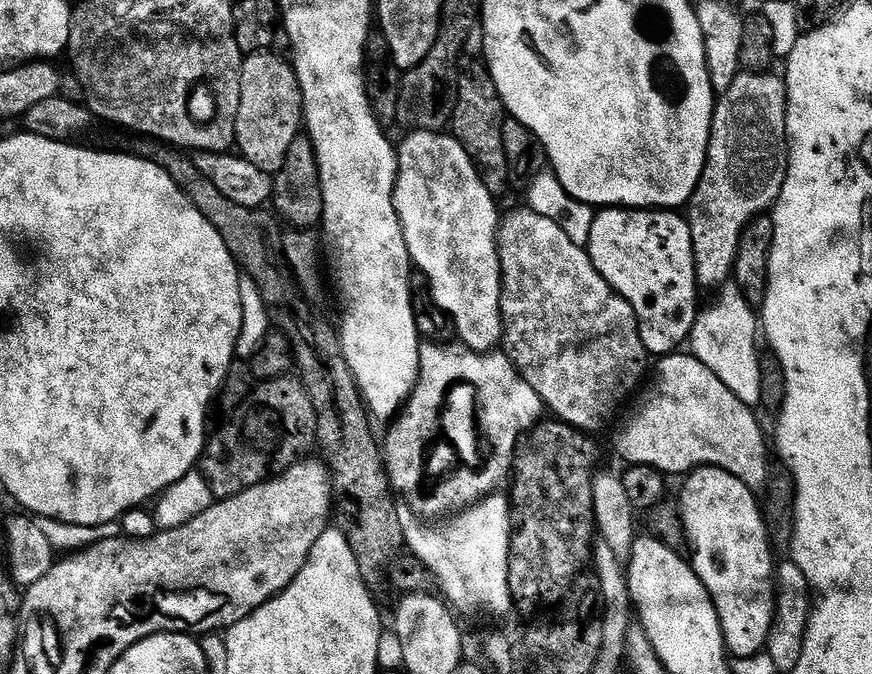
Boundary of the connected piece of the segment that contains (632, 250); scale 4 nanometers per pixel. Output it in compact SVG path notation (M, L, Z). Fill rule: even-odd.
M660 210L660 218L666 220L666 226L658 228L660 232L672 232L666 236L636 236L636 246L610 246L610 248L586 248L588 257L600 276L611 286L613 292L624 297L636 312L636 321L640 323L640 337L644 348L653 357L663 358L675 353L680 343L684 344L692 333L698 306L696 306L696 259L694 258L694 242L690 234L687 219L676 210ZM636 264L640 264L640 272L644 277L636 288Z

